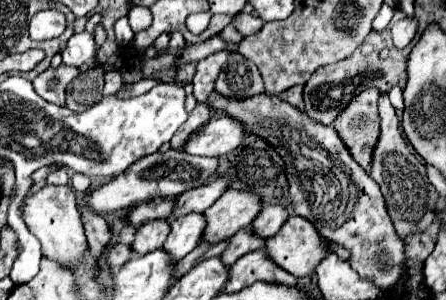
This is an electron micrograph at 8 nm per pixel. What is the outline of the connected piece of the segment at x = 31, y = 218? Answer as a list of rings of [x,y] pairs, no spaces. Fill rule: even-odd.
[[[45,185],[37,193],[29,195],[23,205],[23,219],[27,229],[41,241],[41,249],[45,257],[53,261],[63,261],[63,263],[77,263],[85,255],[87,241],[81,225],[75,193],[71,187]]]

